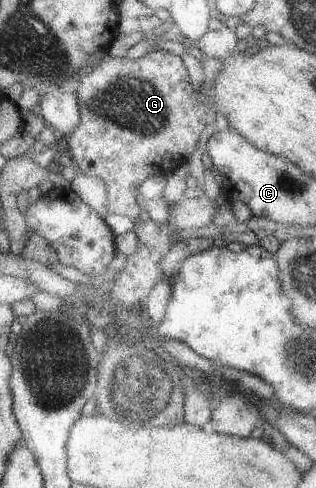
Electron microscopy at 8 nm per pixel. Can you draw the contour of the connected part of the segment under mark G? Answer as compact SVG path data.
M163 50L151 51L138 59L105 54L73 87L80 102L81 123L75 132L68 136L68 159L77 166L79 173L105 181L109 191L107 205L111 214L127 217L136 223L143 206L135 200L135 189L139 189L139 185L151 175L163 171L168 176L185 165L195 153L205 127L215 121L216 115L209 107L207 99L213 87L213 79L221 67L221 60L215 57L209 61L206 86L195 91L183 65L185 59Z

